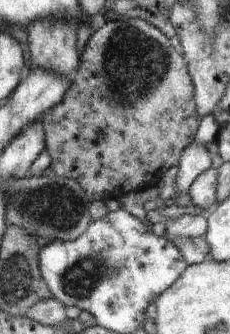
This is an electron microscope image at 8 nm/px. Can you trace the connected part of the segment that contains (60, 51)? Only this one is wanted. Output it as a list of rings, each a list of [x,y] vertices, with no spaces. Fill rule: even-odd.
[[[67,21],[34,22],[28,28],[30,38],[26,40],[34,67],[68,77],[76,71],[79,54],[76,51],[76,23]]]

